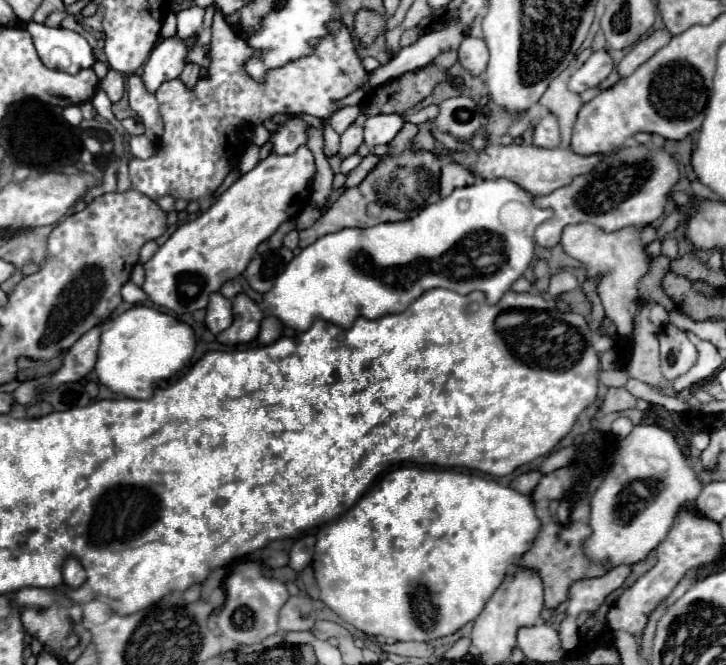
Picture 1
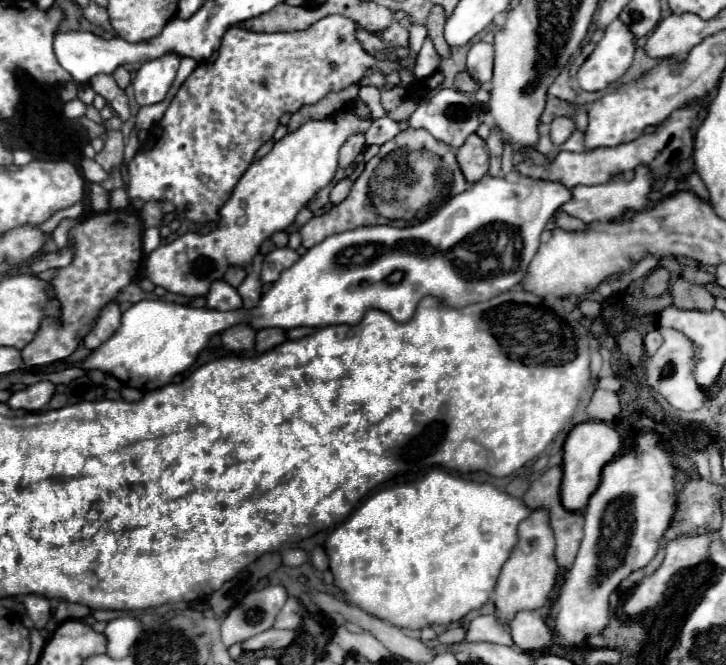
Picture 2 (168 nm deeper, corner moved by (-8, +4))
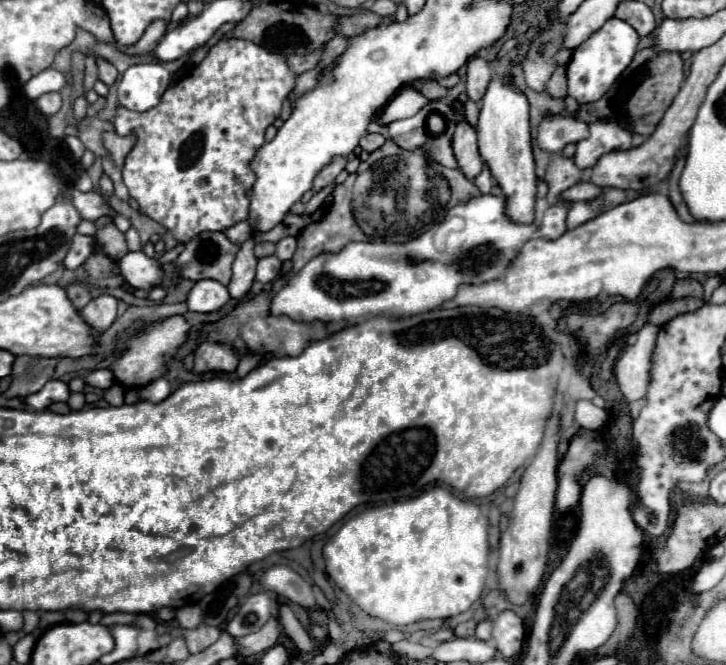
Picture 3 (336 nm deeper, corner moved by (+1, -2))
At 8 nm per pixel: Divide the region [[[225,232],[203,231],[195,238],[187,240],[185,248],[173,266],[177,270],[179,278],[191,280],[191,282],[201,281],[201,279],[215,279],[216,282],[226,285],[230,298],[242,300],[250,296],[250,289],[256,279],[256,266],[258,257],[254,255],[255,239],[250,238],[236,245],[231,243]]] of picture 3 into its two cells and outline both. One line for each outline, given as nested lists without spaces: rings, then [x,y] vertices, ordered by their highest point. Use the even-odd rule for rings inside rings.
[[[203,231],[195,238],[187,240],[185,248],[173,263],[178,277],[193,283],[201,279],[215,279],[216,282],[227,286],[231,282],[233,260],[239,249],[239,245],[231,243],[227,238],[225,232]]]
[[[250,238],[239,245],[232,265],[231,282],[226,286],[230,298],[242,300],[250,296],[250,289],[256,279],[258,257],[254,255],[255,239]]]

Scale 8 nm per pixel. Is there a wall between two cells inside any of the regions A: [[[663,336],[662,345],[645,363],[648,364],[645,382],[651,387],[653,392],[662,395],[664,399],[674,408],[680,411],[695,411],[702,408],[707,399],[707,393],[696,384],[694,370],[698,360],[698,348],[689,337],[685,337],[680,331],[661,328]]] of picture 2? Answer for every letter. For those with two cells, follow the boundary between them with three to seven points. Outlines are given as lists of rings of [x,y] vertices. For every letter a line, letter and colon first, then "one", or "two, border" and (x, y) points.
A: one

